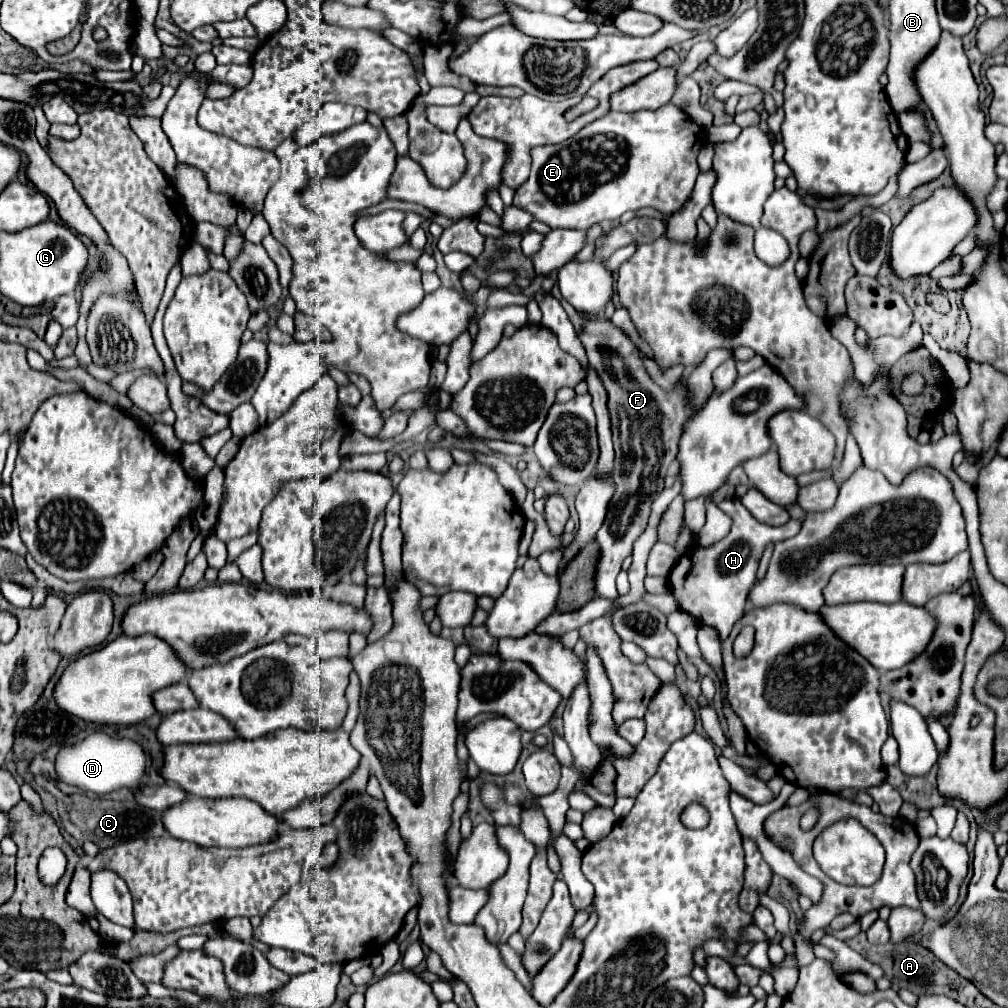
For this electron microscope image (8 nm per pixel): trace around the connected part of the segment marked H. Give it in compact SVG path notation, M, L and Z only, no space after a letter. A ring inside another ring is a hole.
M739 498L719 502L719 508L733 518L731 532L715 542L709 548L693 546L687 554L679 558L675 568L669 574L671 594L677 600L679 608L691 614L705 626L711 626L719 632L719 638L725 640L733 628L733 624L743 616L747 606L747 592L751 590L757 574L757 566L767 542L781 542L795 536L801 530L799 520L789 520L785 526L767 526L759 524L753 516L749 516L747 508L739 504Z

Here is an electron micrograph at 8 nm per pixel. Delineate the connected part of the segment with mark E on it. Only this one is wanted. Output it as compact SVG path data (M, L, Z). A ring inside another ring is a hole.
M665 104L659 110L639 110L633 114L609 112L607 116L591 122L571 140L553 146L535 146L531 150L531 176L515 190L513 206L527 210L535 220L563 230L589 230L593 224L617 220L627 210L655 208L663 214L677 212L695 186L699 176L697 154L703 148L705 130L697 126L681 108Z

